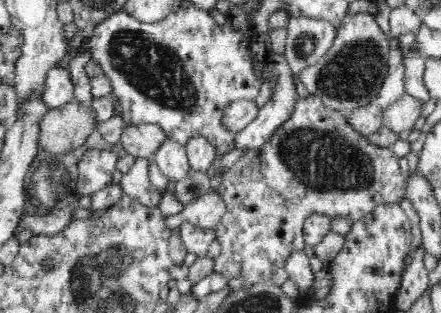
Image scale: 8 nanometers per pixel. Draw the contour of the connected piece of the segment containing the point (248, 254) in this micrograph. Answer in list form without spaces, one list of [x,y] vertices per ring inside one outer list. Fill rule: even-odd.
[[[294,75],[295,89],[297,89],[297,96],[289,116],[283,121],[271,135],[271,138],[260,146],[255,151],[248,151],[243,157],[239,158],[235,166],[227,169],[222,182],[217,192],[221,195],[223,202],[226,204],[226,211],[219,222],[218,230],[216,231],[216,240],[221,245],[221,254],[215,258],[214,272],[220,273],[233,288],[246,288],[254,286],[256,283],[266,283],[271,281],[273,273],[278,268],[284,268],[285,260],[287,260],[291,252],[295,250],[303,251],[305,240],[303,239],[302,228],[305,219],[308,216],[319,214],[329,216],[331,219],[337,216],[349,218],[349,220],[356,221],[364,217],[368,212],[371,212],[375,206],[383,203],[400,203],[405,197],[406,181],[401,175],[399,168],[399,157],[394,153],[391,147],[377,146],[371,144],[369,138],[363,133],[360,133],[349,123],[347,115],[349,111],[340,111],[339,109],[329,108],[319,96],[313,93],[305,92],[297,80],[297,75]]]

